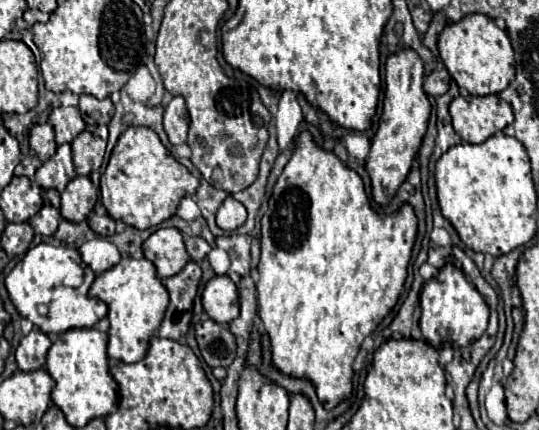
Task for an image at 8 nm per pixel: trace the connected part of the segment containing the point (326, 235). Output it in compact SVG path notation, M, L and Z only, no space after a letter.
M302 131L294 153L278 177L268 211L262 217L262 257L258 265L260 319L270 337L272 363L286 375L314 381L318 399L332 411L352 391L352 365L364 337L398 303L408 277L408 263L418 233L418 217L412 205L384 215L372 209L362 177L342 163L332 151L316 145L312 133Z

